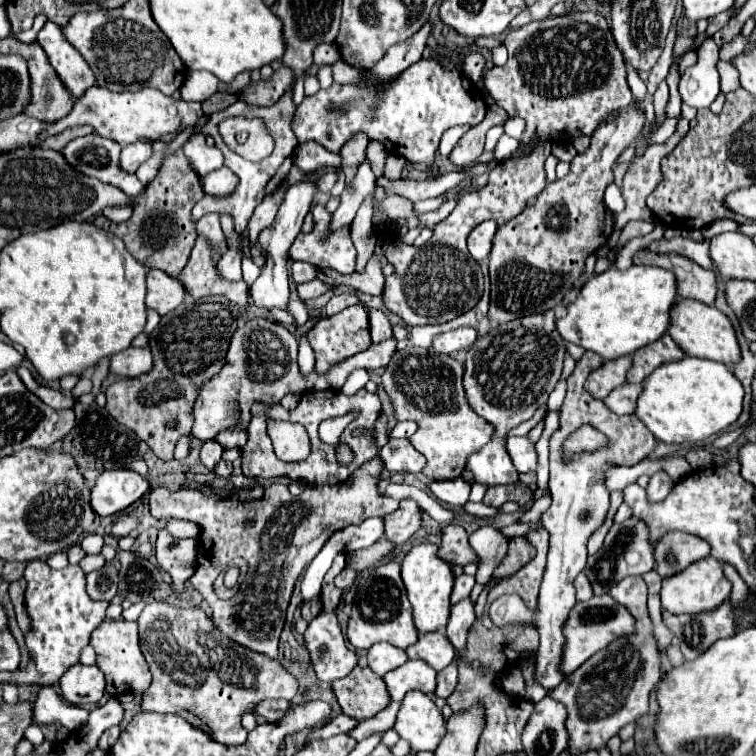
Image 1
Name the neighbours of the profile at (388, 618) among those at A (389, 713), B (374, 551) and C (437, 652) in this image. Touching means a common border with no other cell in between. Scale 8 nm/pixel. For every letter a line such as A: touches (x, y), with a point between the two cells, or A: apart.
A: apart
B: touches (380, 561)
C: touches (412, 643)

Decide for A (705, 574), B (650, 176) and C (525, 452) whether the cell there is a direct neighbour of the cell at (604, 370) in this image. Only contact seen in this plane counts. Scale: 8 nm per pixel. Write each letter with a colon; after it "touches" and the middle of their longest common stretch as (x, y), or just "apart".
A: apart
B: apart
C: apart

